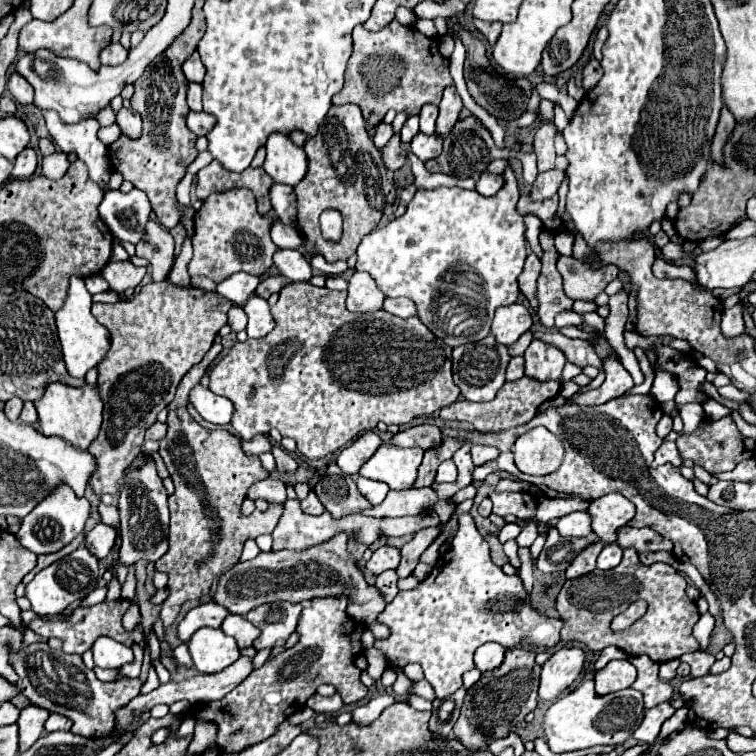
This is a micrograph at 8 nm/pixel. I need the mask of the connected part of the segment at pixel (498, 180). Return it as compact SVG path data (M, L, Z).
M482 174L480 180L478 180L478 184L476 184L476 190L478 190L482 196L494 196L502 186L504 186L504 176Z

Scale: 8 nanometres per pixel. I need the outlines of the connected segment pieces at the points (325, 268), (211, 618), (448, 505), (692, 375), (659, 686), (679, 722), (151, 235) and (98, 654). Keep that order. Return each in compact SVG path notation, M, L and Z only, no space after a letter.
M312 254L310 264L312 264L312 268L320 270L322 274L342 274L348 268L346 262L340 260L336 264L330 264L326 258L320 258L320 254Z
M206 602L202 606L196 606L180 622L180 626L178 626L178 638L182 642L188 642L190 636L196 630L204 628L204 626L220 628L220 622L224 622L226 616L228 616L228 610L224 610L224 606L216 606L216 602Z
M439 500L434 505L435 513L440 516L440 524L444 524L452 516L455 504L450 500Z
M690 362L686 370L680 372L680 376L676 376L678 384L680 384L680 390L674 398L676 406L682 406L682 404L690 404L690 402L696 402L696 404L704 404L704 400L708 400L710 396L706 392L702 392L702 386L706 382L706 370L700 368L696 362Z
M648 656L628 658L628 660L638 670L638 678L632 684L632 688L636 688L644 694L644 706L650 710L662 702L670 702L670 698L674 696L674 686L670 682L660 680L658 664Z
M688 706L678 708L678 710L676 710L676 714L664 722L662 732L660 732L660 736L658 736L656 744L660 744L660 742L662 742L664 738L668 738L672 732L680 732L680 730L684 730L684 726L686 726L686 714L688 714Z
M156 220L146 224L144 238L136 244L136 256L146 258L152 264L152 278L160 282L172 268L174 262L174 238Z
M98 638L92 646L94 652L94 664L100 668L122 668L126 662L130 662L132 648L112 642L112 638Z

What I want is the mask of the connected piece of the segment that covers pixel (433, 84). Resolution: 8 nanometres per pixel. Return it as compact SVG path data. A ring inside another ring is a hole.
M392 20L380 32L368 32L360 24L354 28L352 36L354 50L348 60L346 82L344 88L332 98L334 104L358 104L364 118L380 122L390 108L396 112L408 110L412 116L418 114L420 108L428 102L438 104L442 90L452 84L448 58L438 52L438 40L420 34L414 26L406 28ZM372 86L382 86L384 94L374 94Z

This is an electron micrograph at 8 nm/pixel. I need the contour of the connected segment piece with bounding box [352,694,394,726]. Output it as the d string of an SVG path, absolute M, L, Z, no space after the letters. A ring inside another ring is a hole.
M380 694L380 696L374 696L368 704L364 706L358 706L354 712L352 712L352 720L358 724L358 726L370 726L386 706L394 704L394 696L390 694Z

